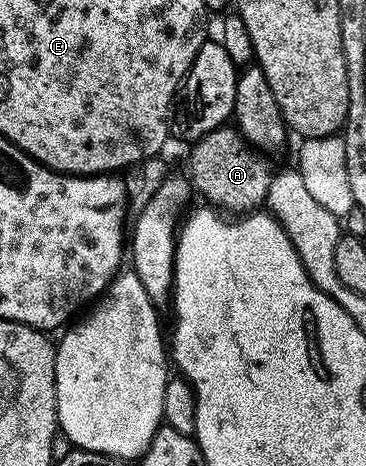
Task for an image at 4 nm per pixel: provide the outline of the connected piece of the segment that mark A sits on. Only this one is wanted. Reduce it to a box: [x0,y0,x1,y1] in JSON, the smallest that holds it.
[185,124,273,215]

